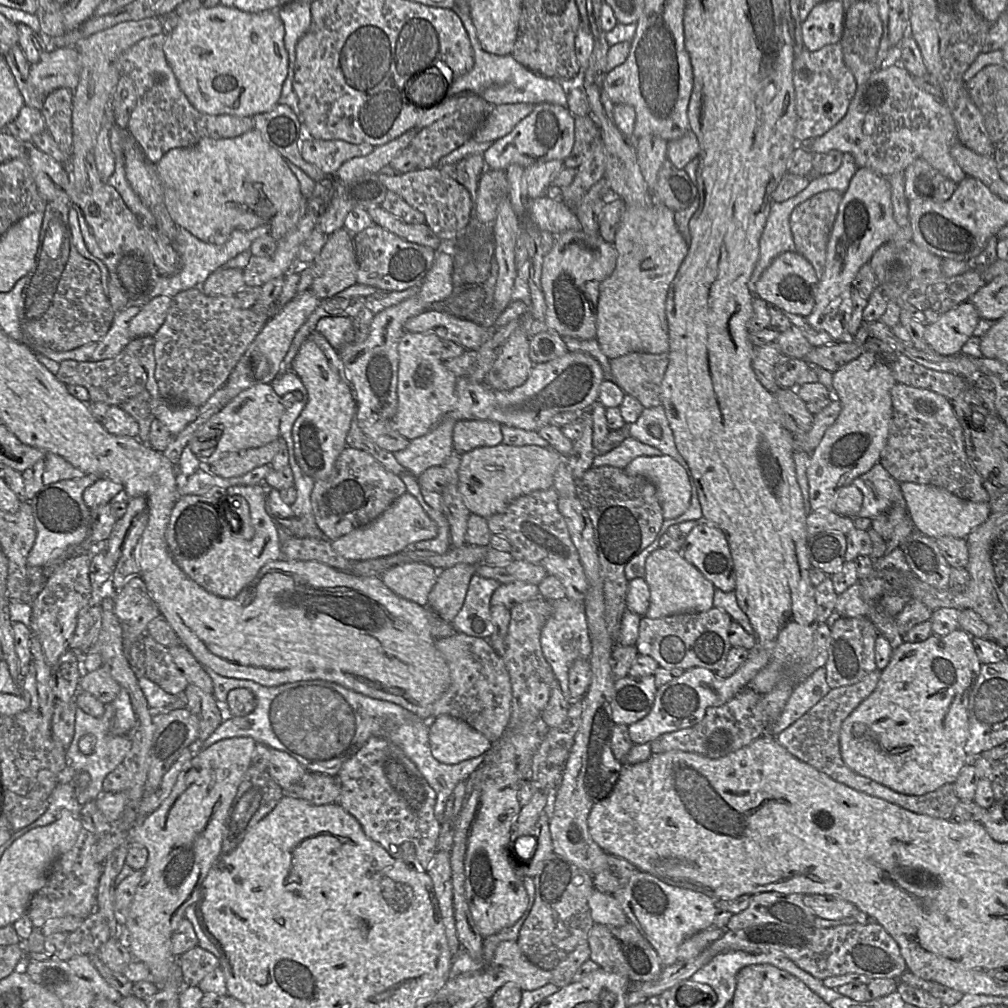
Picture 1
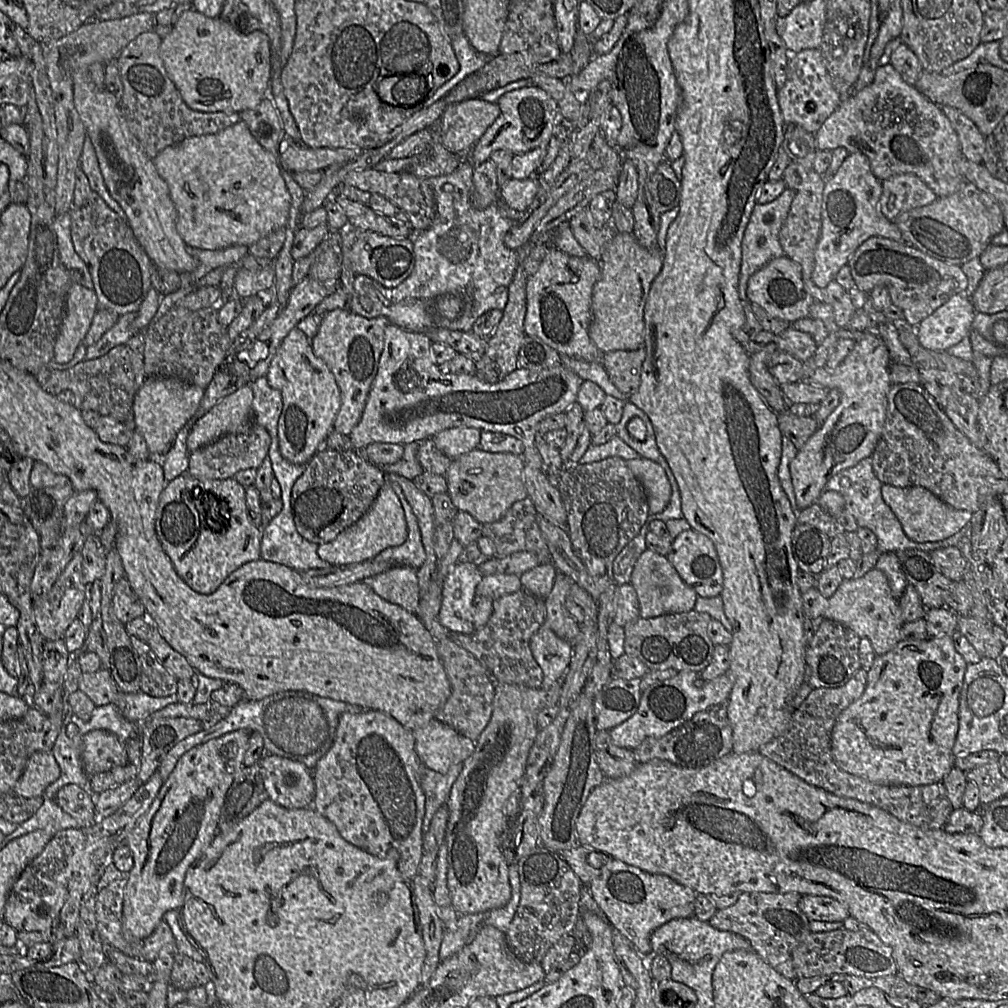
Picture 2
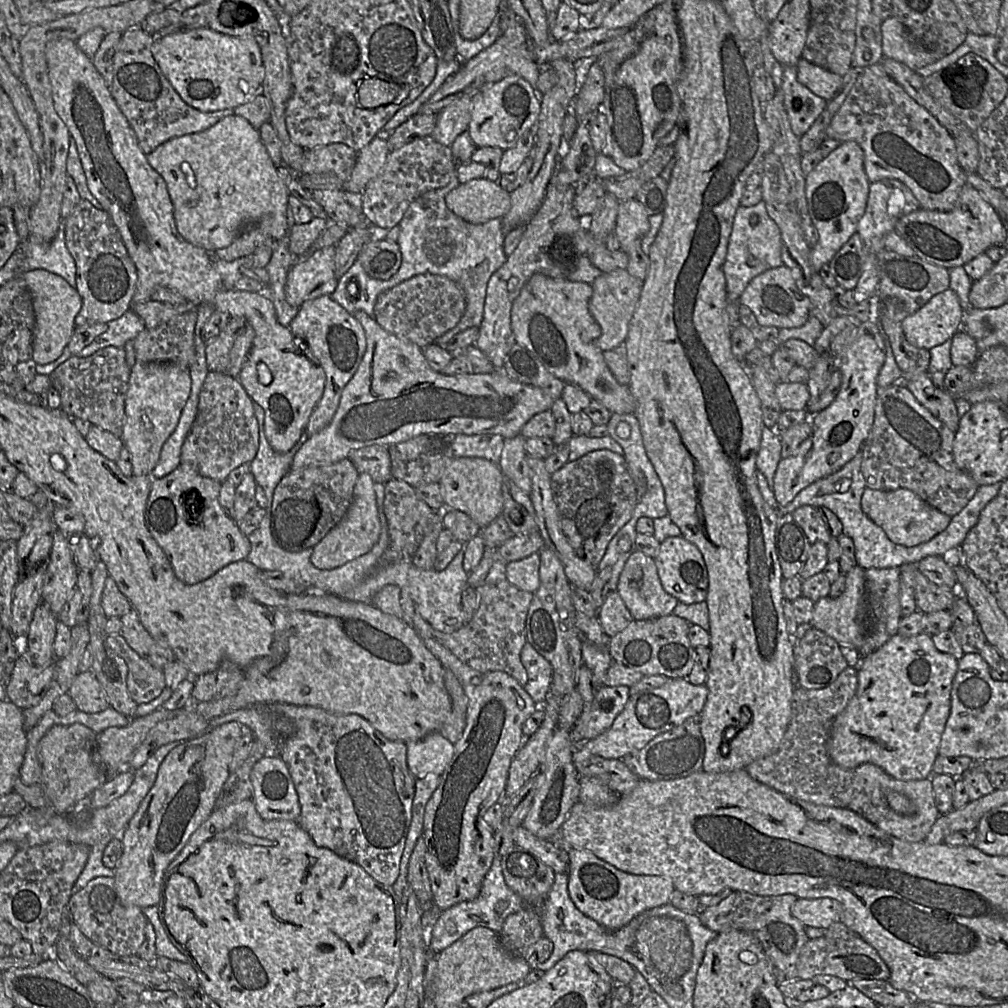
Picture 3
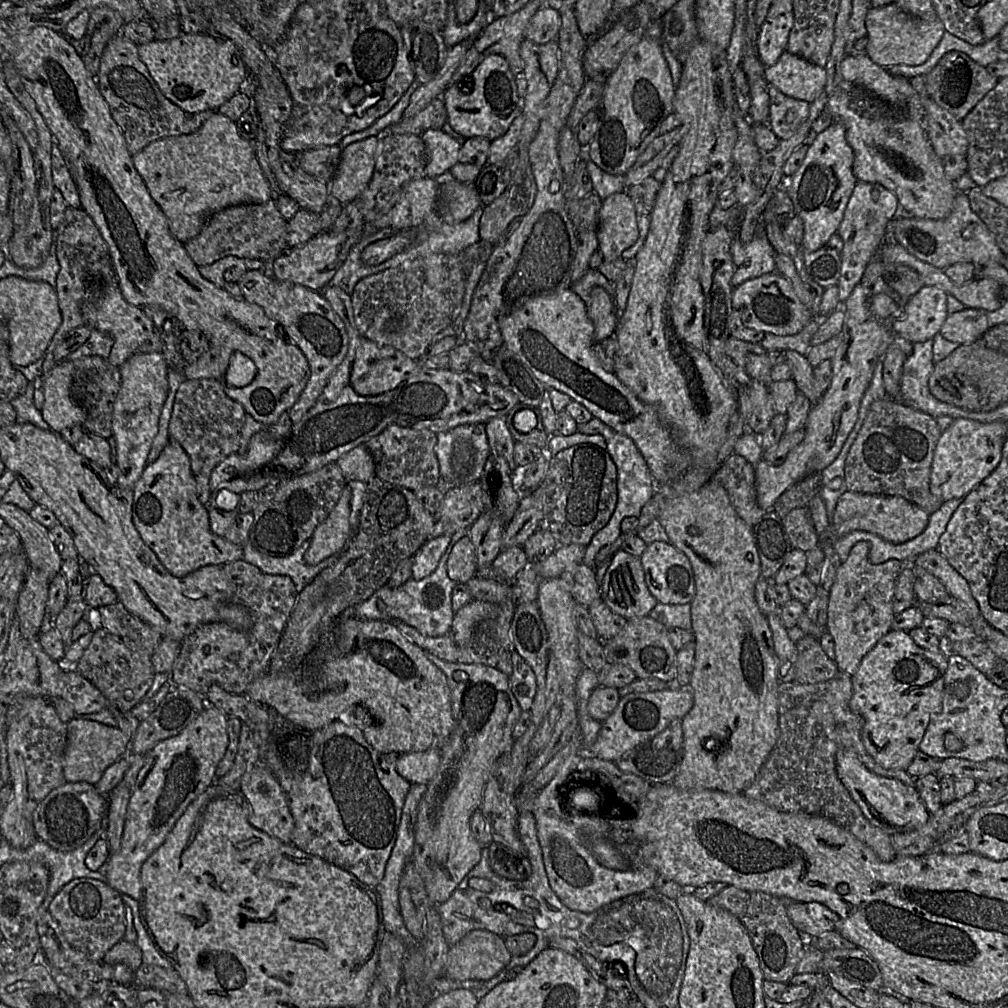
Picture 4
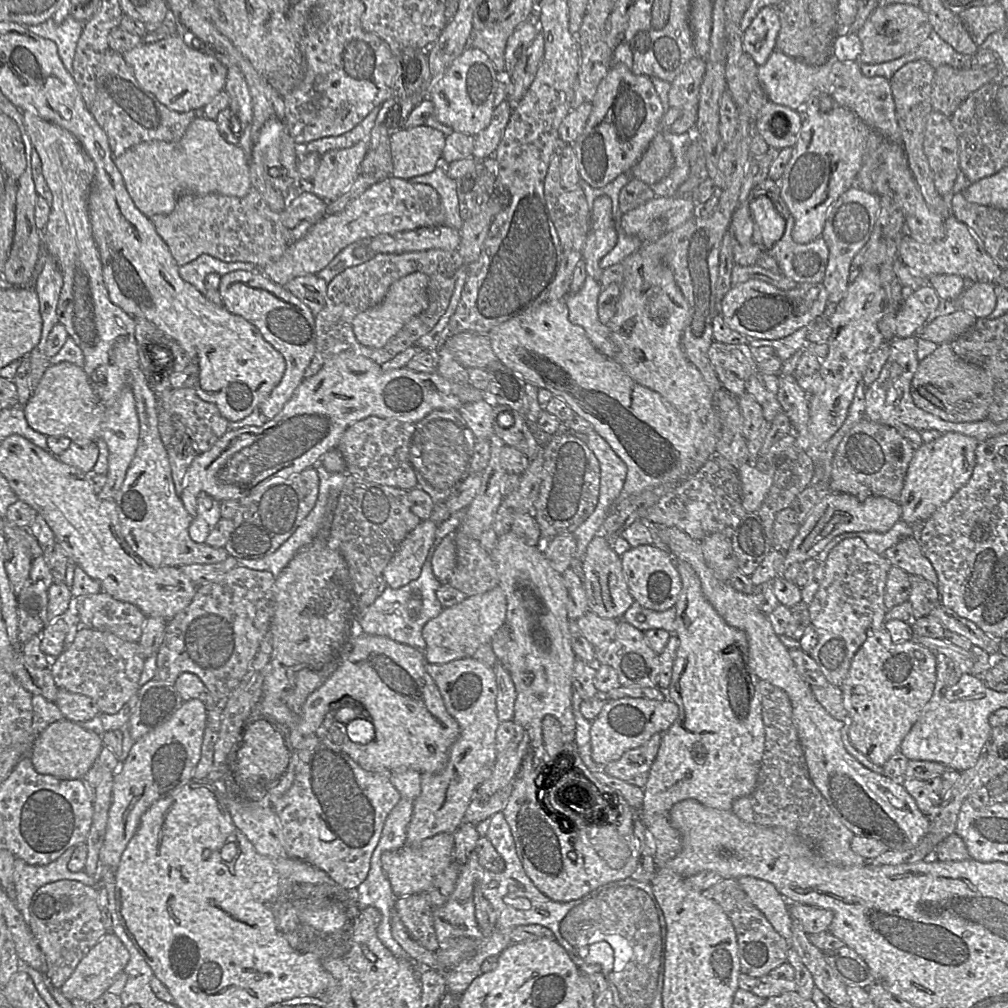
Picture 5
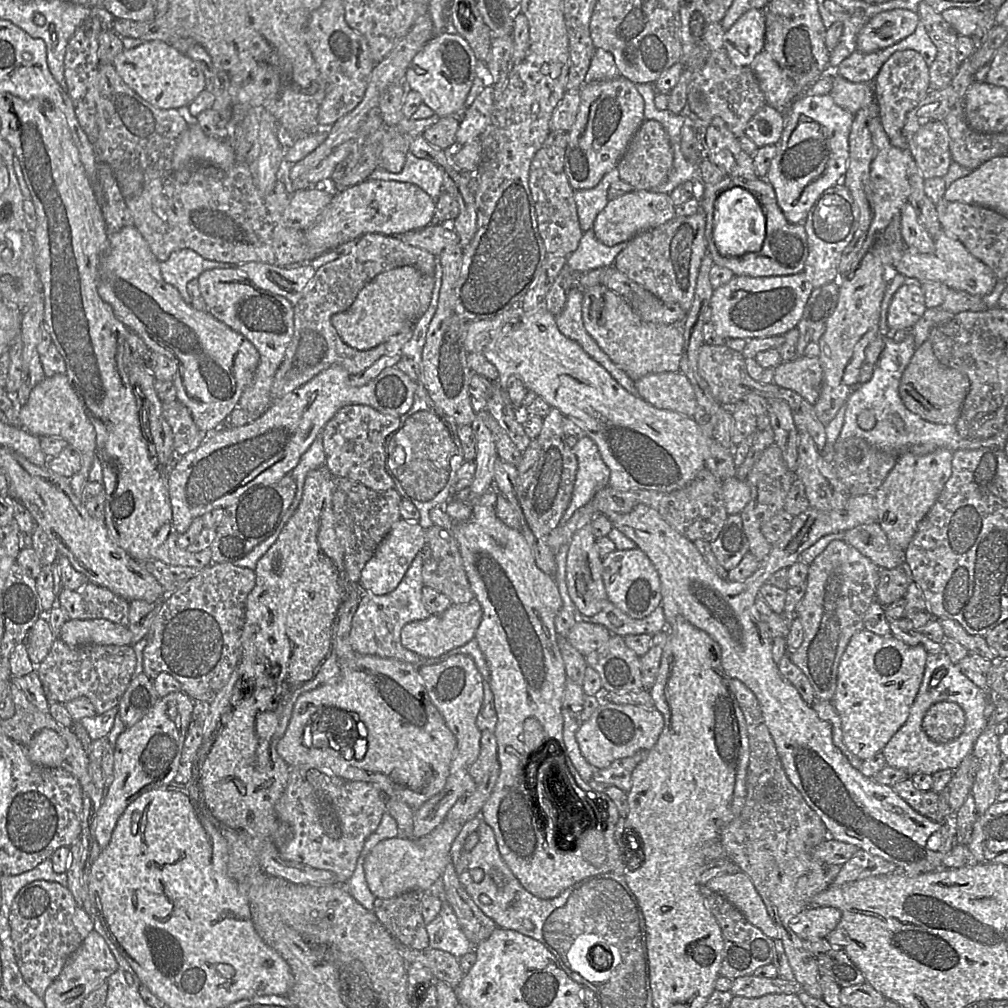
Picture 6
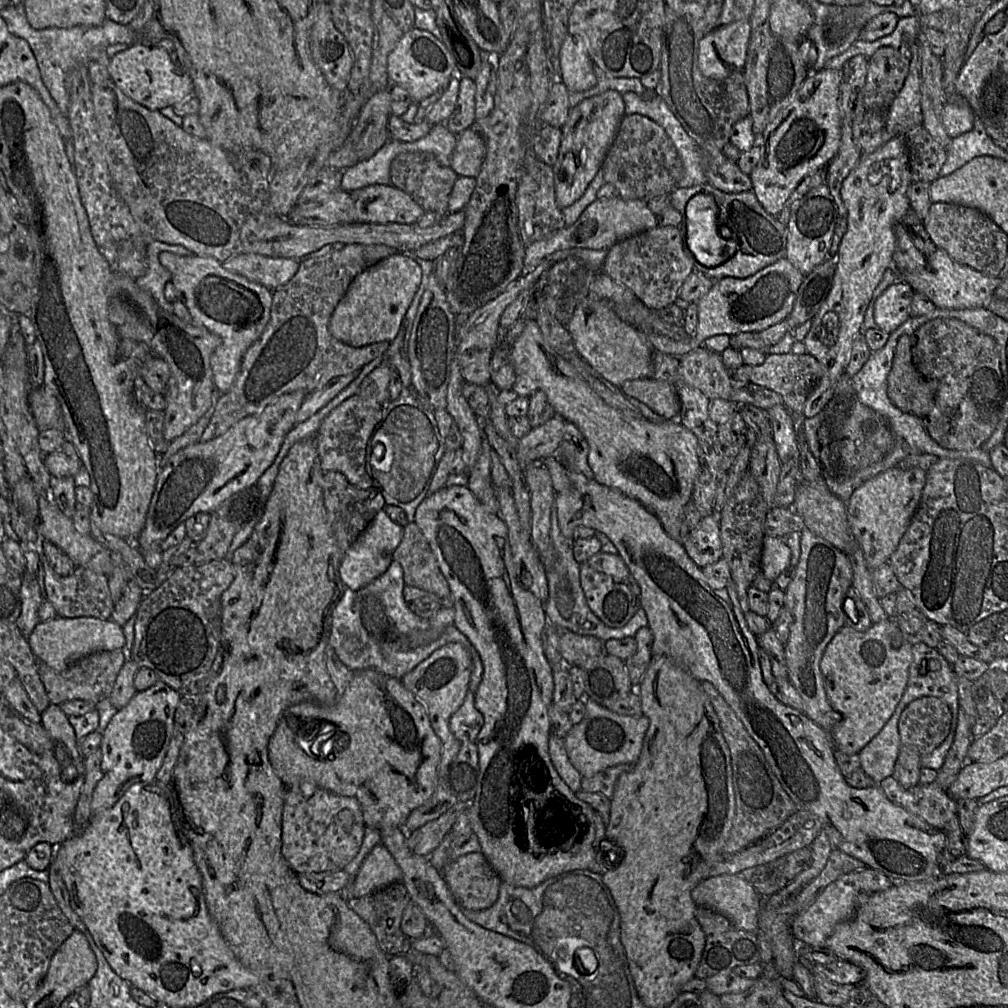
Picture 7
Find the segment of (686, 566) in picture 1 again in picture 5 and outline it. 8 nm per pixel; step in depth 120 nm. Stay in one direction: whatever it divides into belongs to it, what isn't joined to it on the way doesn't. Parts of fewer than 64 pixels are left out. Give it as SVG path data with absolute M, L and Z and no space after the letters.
M598 533L590 541L584 557L580 561L580 568L589 611L601 618L621 620L624 613L635 601L629 593L628 585L623 576L621 556L617 555L610 547L607 537Z

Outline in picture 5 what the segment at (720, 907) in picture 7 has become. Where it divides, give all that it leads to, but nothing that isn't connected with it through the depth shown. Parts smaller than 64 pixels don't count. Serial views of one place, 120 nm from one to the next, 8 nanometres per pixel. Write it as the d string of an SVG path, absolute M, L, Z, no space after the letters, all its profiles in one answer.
M742 877L736 883L761 911L774 930L790 943L792 939L790 903L771 883L764 880Z

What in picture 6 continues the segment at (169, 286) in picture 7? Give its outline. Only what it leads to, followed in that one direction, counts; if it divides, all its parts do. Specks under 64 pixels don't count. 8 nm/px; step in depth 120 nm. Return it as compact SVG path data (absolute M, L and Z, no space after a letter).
M191 249L173 252L169 258L160 262L160 269L166 283L174 286L185 302L195 297L188 292L188 283L197 279L206 270L216 268L237 268L238 265L207 260Z

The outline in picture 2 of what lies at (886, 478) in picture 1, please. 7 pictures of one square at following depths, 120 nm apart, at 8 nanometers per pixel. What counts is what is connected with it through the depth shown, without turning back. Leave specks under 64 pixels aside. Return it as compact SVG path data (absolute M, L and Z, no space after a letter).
M867 457L855 466L842 470L831 477L824 487L824 491L836 491L840 493L845 499L844 511L850 513L856 519L859 528L868 528L876 535L876 550L880 554L887 552L897 553L910 548L931 553L936 549L958 546L961 540L971 531L971 525L969 524L954 535L941 541L927 543L912 541L905 535L899 520L883 500L881 494L882 485L882 482L874 474L871 458Z

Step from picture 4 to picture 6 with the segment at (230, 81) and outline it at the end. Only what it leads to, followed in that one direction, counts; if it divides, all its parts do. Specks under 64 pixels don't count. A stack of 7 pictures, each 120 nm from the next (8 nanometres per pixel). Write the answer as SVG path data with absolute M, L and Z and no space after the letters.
M150 41L124 50L114 59L113 65L127 86L144 100L163 110L188 107L206 88L207 80L203 66L169 42Z

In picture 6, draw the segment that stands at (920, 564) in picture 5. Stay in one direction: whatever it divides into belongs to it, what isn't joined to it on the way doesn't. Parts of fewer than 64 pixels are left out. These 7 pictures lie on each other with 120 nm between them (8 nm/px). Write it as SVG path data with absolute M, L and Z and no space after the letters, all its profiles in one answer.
M878 523L862 524L846 530L843 532L842 540L856 548L880 568L905 567L905 550L891 545Z

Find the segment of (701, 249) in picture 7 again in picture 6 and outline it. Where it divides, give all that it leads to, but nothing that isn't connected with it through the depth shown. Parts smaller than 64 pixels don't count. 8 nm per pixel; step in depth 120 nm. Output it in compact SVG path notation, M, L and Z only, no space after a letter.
M740 187L727 188L718 195L713 213L712 238L723 256L758 252L766 237L766 216L756 196Z

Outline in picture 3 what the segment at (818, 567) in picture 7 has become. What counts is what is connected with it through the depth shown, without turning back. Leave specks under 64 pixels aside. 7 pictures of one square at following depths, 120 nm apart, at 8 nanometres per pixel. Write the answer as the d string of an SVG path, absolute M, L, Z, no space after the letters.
M900 567L869 568L865 570L864 645L858 650L864 659L898 633L900 616Z

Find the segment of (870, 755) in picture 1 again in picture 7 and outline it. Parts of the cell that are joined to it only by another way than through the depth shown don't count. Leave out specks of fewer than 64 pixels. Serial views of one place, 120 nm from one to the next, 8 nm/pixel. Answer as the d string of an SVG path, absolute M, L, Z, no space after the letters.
M896 619L873 623L865 631L843 626L827 645L820 669L833 709L840 715L832 738L836 750L858 754L893 715L906 689L912 645Z

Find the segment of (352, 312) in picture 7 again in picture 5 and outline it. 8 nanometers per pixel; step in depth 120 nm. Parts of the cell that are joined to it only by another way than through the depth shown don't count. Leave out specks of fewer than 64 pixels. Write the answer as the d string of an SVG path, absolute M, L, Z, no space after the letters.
M421 272L408 274L394 282L384 299L359 313L353 320L353 332L360 344L370 348L385 346L412 318L428 306L428 277Z

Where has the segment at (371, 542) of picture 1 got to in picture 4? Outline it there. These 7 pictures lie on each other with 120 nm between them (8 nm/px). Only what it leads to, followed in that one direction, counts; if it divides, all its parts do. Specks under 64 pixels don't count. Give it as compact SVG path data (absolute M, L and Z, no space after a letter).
M347 481L336 506L316 527L309 541L309 548L304 555L307 564L317 565L343 551L358 524L366 487L366 482Z

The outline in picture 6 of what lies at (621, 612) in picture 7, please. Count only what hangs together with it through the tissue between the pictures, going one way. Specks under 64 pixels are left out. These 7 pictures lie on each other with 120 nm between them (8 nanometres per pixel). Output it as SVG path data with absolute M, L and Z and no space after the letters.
M638 548L616 550L604 556L602 580L608 600L631 618L645 618L661 605L659 574L648 556Z

